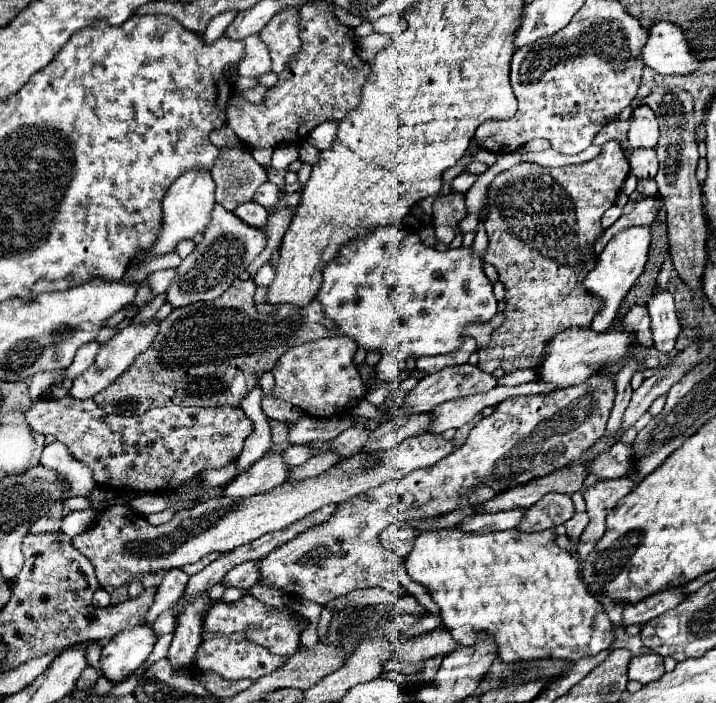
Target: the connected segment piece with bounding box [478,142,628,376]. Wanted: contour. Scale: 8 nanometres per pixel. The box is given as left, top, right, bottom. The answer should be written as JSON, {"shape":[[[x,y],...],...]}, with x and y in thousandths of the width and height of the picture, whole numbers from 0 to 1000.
{"shape":[[[846,202],[841,208],[841,216],[830,228],[824,228],[818,233],[785,236],[785,239],[760,239],[760,236],[746,233],[746,230],[729,230],[729,233],[707,242],[707,245],[698,245],[690,253],[690,259],[684,262],[684,273],[682,273],[684,302],[679,307],[679,333],[682,333],[684,347],[682,347],[676,370],[682,376],[693,378],[693,384],[698,390],[698,398],[707,407],[707,435],[709,435],[709,441],[707,441],[704,461],[687,472],[684,489],[679,495],[668,495],[668,509],[670,509],[668,521],[670,521],[670,526],[676,526],[676,529],[682,529],[682,532],[690,535],[693,526],[701,526],[704,532],[712,532],[712,529],[726,526],[726,523],[743,523],[749,518],[749,509],[754,509],[754,498],[760,498],[760,481],[768,481],[771,475],[777,475],[777,472],[782,472],[788,467],[796,467],[796,464],[818,464],[818,467],[824,464],[827,452],[832,450],[832,430],[827,430],[827,424],[821,424],[821,418],[816,418],[816,407],[810,407],[810,401],[816,398],[816,390],[821,390],[821,384],[827,384],[827,376],[830,376],[830,367],[824,364],[824,358],[827,358],[827,344],[841,333],[838,310],[841,310],[841,304],[849,296],[858,293],[860,279],[863,279],[863,273],[866,273],[874,250],[877,250],[877,228],[874,228],[866,205],[863,202]]]}

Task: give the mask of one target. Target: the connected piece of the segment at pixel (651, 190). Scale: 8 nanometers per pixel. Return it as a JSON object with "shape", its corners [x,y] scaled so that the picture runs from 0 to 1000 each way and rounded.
{"shape":[[[891,256],[888,273],[897,279],[919,279],[919,265],[913,256]]]}

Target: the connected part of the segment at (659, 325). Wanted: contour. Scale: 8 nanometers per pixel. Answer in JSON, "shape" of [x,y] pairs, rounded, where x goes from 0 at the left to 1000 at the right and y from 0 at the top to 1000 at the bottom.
{"shape":[[[916,410],[902,435],[908,441],[908,455],[911,455],[913,495],[922,501],[941,498],[944,481],[953,469],[941,435],[941,421],[927,410]]]}

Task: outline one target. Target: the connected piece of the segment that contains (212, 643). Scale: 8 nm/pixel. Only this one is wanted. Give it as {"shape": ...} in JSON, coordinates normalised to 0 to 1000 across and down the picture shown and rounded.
{"shape":[[[293,908],[291,913],[282,910],[279,925],[274,927],[277,953],[304,956],[316,967],[335,967],[335,964],[360,967],[363,962],[372,962],[372,959],[388,953],[391,947],[397,947],[399,939],[402,936],[385,936],[383,930],[374,930],[374,925],[366,925],[366,919],[346,913],[346,908]]]}

